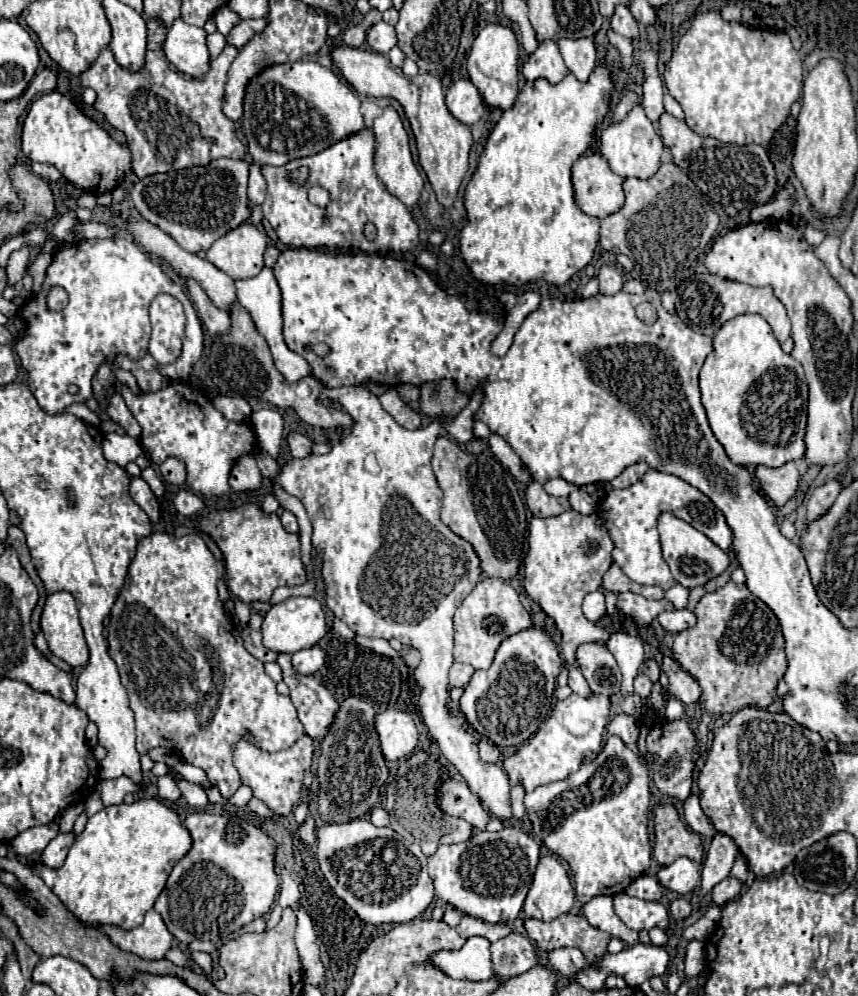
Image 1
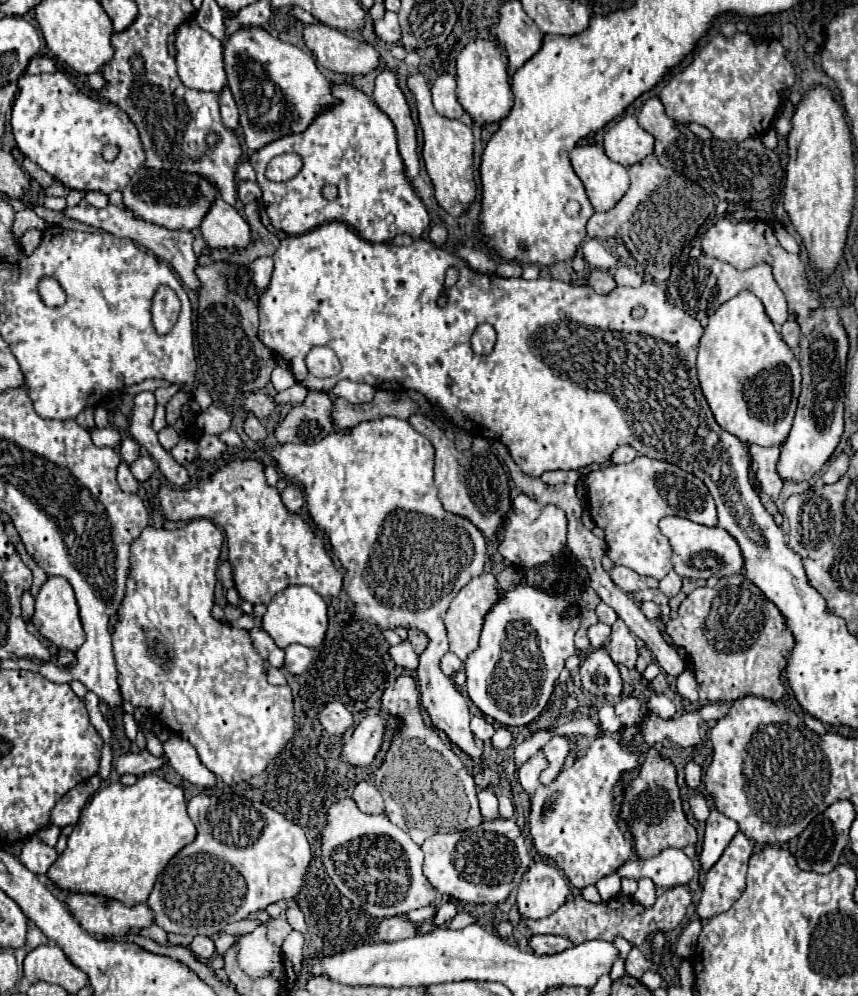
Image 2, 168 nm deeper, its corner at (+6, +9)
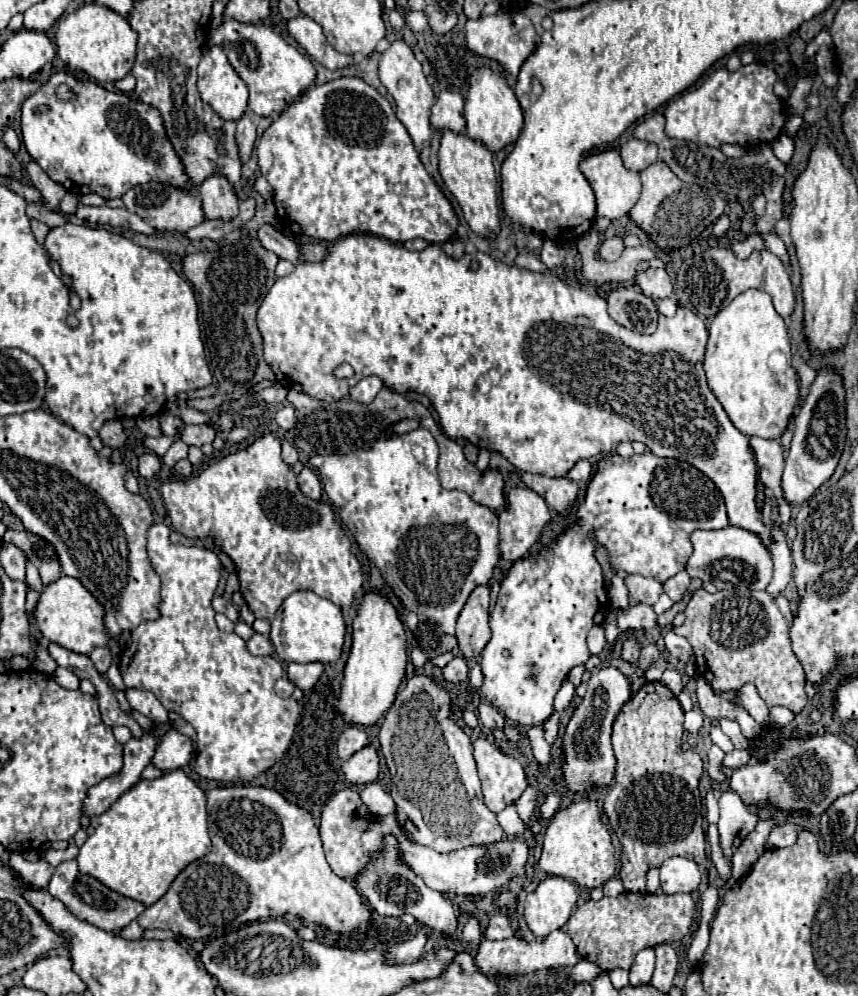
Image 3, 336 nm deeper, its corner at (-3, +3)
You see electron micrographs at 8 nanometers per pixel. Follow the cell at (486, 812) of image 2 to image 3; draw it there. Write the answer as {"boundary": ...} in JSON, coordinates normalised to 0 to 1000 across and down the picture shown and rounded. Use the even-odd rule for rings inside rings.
{"boundary":[[[593,808],[593,810],[589,810],[584,816],[579,816],[579,824],[582,824],[582,828],[586,830],[586,834],[589,834],[593,840],[598,840],[598,838],[610,838],[610,834],[612,834],[612,826],[610,826],[607,820],[603,818],[600,808]]]}

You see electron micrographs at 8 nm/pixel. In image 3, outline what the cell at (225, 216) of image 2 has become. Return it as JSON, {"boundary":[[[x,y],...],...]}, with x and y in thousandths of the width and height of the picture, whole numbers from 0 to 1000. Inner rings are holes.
{"boundary":[[[244,178],[234,186],[232,194],[241,220],[272,222],[279,216],[279,200],[272,196],[262,178]]]}

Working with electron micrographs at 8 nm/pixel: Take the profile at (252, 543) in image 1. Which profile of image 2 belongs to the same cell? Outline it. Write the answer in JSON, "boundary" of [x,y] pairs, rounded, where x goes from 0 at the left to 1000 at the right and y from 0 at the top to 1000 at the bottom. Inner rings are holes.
{"boundary":[[[275,461],[263,465],[261,469],[256,469],[254,473],[233,479],[228,489],[198,489],[198,487],[189,487],[184,493],[184,501],[186,501],[186,509],[193,521],[198,523],[224,523],[224,521],[245,521],[252,529],[256,529],[263,537],[266,543],[266,551],[268,551],[268,567],[270,567],[270,577],[273,577],[273,585],[275,591],[280,595],[280,599],[294,607],[305,605],[312,607],[312,603],[329,591],[338,589],[338,587],[361,587],[366,589],[371,595],[375,595],[375,599],[394,599],[399,593],[399,573],[389,567],[387,559],[382,557],[380,545],[375,541],[375,537],[371,537],[364,529],[364,525],[359,525],[350,515],[336,515],[336,511],[331,511],[331,505],[326,501],[326,495],[322,489],[310,485],[308,479],[308,467],[303,461]]]}

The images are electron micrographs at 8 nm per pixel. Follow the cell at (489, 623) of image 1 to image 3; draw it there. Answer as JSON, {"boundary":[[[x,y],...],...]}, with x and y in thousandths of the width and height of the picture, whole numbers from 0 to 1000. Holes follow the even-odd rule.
{"boundary":[[[570,587],[554,589],[533,621],[533,644],[544,664],[558,662],[565,650],[565,636],[570,634],[570,593]]]}

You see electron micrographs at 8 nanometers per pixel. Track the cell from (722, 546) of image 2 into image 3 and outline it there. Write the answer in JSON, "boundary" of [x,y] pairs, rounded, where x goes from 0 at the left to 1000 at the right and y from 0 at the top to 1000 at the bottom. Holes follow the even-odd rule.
{"boundary":[[[850,527],[838,533],[808,533],[803,543],[808,547],[808,557],[801,563],[803,579],[829,583],[838,593],[882,593],[899,583],[901,563],[896,551],[889,549],[882,537],[868,531]]]}

